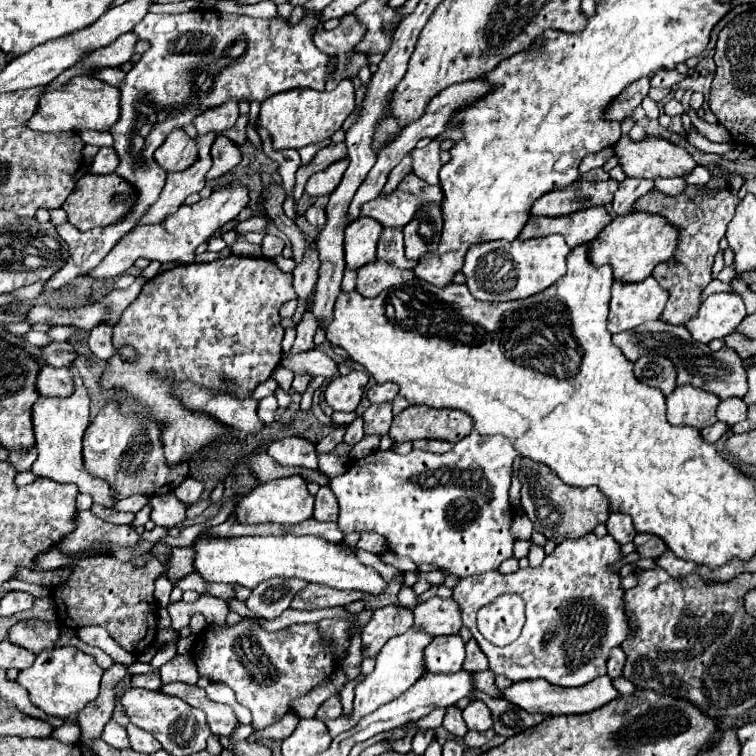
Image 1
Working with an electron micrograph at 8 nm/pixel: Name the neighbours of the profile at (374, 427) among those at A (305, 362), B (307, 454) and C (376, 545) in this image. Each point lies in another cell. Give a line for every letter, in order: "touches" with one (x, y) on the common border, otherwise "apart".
A: apart
B: apart
C: apart

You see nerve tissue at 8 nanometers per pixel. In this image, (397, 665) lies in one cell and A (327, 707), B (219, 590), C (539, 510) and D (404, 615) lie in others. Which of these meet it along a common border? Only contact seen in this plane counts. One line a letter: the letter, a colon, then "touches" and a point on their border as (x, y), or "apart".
A: touches (332, 718)
B: apart
C: apart
D: touches (393, 637)

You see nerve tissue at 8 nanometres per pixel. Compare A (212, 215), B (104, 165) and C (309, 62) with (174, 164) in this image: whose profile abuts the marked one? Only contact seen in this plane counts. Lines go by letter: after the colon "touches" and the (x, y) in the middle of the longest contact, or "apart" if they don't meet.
A: apart
B: apart
C: touches (166, 137)

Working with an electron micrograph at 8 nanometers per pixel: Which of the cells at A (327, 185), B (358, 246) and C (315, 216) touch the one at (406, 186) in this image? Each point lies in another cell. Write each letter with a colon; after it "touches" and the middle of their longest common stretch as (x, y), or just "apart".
A: apart
B: touches (373, 219)
C: apart

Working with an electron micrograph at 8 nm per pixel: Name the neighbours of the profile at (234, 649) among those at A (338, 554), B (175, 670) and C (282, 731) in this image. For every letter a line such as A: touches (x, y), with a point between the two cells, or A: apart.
A: apart
B: touches (195, 666)
C: touches (273, 723)

